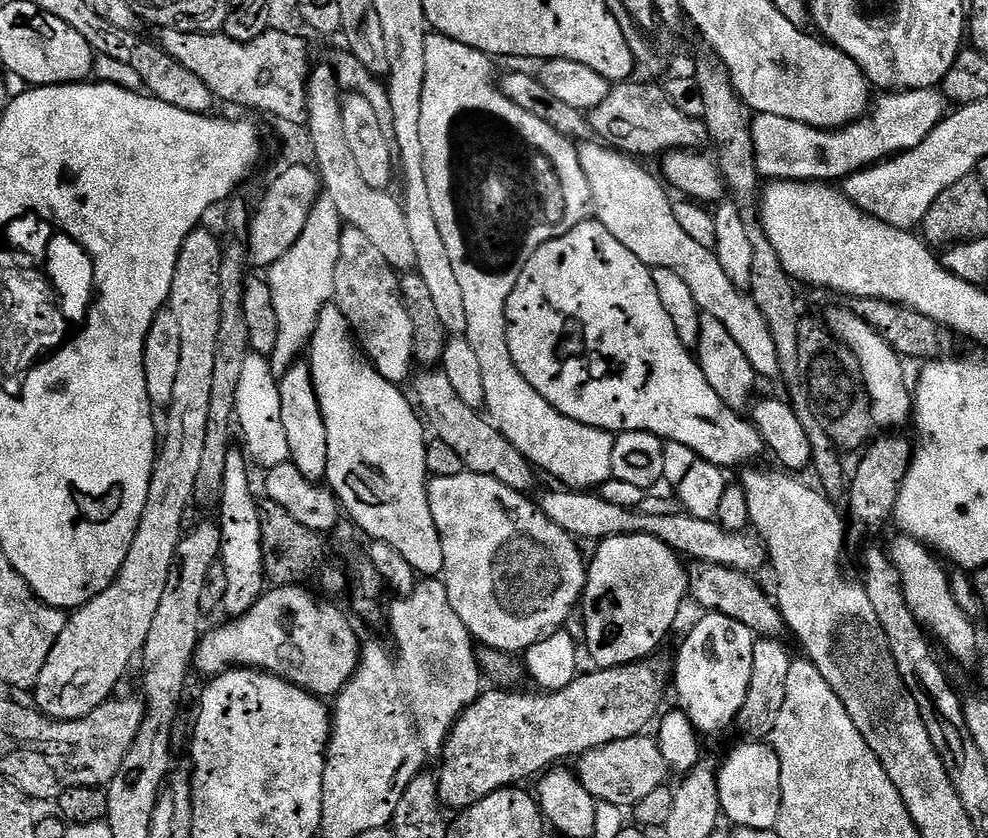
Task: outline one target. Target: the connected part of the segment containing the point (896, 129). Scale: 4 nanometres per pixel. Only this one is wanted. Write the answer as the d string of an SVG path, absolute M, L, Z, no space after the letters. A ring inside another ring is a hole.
M934 88L913 92L885 91L877 96L880 97L877 100L875 97L870 114L845 128L815 128L765 112L753 115L753 156L761 177L768 182L843 182L863 168L871 168L882 160L918 146L918 142L922 142L934 126L941 124L946 115L943 91Z

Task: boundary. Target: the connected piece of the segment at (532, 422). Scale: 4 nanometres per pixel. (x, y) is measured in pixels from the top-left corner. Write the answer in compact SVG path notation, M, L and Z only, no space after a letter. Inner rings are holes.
M433 31L433 32L432 32L432 33L431 33L431 34L429 34L429 35L428 35L428 37L427 37L427 38L426 38L426 82L425 82L425 83L424 83L424 89L423 89L423 90L422 90L422 158L423 158L423 159L424 159L424 169L425 169L425 170L426 170L426 187L427 187L427 189L429 189L429 190L430 190L430 207L431 207L431 208L433 208L433 210L434 210L434 219L435 219L435 220L436 220L436 221L438 221L438 230L442 230L442 242L446 242L446 250L447 250L447 251L448 251L448 253L449 253L449 254L450 254L450 263L451 263L451 265L453 265L453 266L454 266L454 275L456 275L456 276L457 276L457 278L458 278L458 283L459 283L459 285L460 285L460 288L461 288L461 289L462 289L462 295L463 295L463 298L464 298L464 300L465 300L465 301L466 301L466 322L467 322L467 323L468 323L468 325L467 325L467 326L466 326L466 330L465 330L465 331L464 331L464 336L465 336L465 337L466 337L466 339L467 339L467 342L468 342L468 345L469 345L469 346L471 346L471 348L473 348L473 349L474 349L474 354L478 354L478 363L479 363L479 364L480 364L480 365L482 365L482 390L483 390L483 391L484 391L484 403L483 403L483 407L484 407L484 408L485 408L485 409L487 409L487 408L488 408L488 412L487 412L487 411L486 411L486 416L487 416L487 419L489 419L489 420L491 420L491 422L492 422L492 424L493 424L493 425L494 425L494 426L495 426L495 428L496 428L496 429L498 429L498 430L499 430L499 431L500 431L500 432L501 432L501 433L502 433L502 434L503 434L503 435L504 435L504 437L506 437L506 439L507 439L507 440L508 440L508 441L510 441L510 443L511 443L511 444L513 444L513 446L515 446L515 447L516 447L516 448L517 448L517 450L518 450L518 451L520 451L520 453L522 453L522 455L524 455L524 456L525 456L525 457L526 457L526 459L527 459L527 460L528 460L528 462L529 462L529 464L531 464L531 465L533 465L533 466L535 466L535 467L536 467L536 468L537 468L537 469L539 469L539 471L540 471L540 472L541 472L541 473L543 473L543 472L542 472L542 471L544 471L544 472L549 472L549 474L550 474L550 475L552 475L552 476L557 476L557 478L558 478L558 479L560 479L560 480L561 480L561 482L562 482L562 483L564 483L564 484L561 484L561 485L563 485L563 487L564 487L564 488L565 488L565 489L568 489L568 490L596 490L596 489L599 489L599 488L600 488L600 487L601 487L601 485L604 485L604 484L605 484L605 483L607 483L607 481L608 481L608 480L610 480L610 479L612 479L612 471L611 471L611 470L610 470L610 454L611 454L611 453L612 453L612 441L613 441L613 439L614 439L614 436L613 436L613 433L611 433L611 432L603 432L603 431L602 431L602 430L601 430L601 429L600 429L600 428L591 428L591 427L590 427L590 426L586 426L586 425L585 425L585 424L583 424L583 423L582 423L582 422L574 422L574 418L566 418L566 414L562 414L562 413L561 413L561 412L560 412L560 411L559 411L559 410L557 410L557 408L555 408L555 407L554 407L554 406L550 406L550 402L546 402L546 398L542 398L542 394L538 394L538 390L534 390L534 386L530 386L530 382L526 382L526 378L522 378L522 374L521 374L521 373L520 373L520 372L519 372L519 371L518 371L518 370L517 370L517 368L516 368L516 367L515 367L515 366L514 366L514 358L510 358L510 350L509 350L509 349L508 349L508 327L507 327L507 326L506 326L506 302L507 302L507 301L508 301L508 299L509 299L509 298L510 298L510 294L514 294L514 286L515 286L515 285L516 285L516 283L518 283L518 274L522 274L522 266L526 266L526 262L530 262L530 258L531 258L531 257L532 257L532 255L533 255L533 254L534 254L534 250L538 250L538 246L542 246L542 245L543 245L543 244L545 244L545 243L546 243L546 242L550 242L550 241L551 241L551 240L553 240L553 239L554 239L554 238L558 238L558 237L559 237L559 236L561 236L561 235L562 235L562 234L566 234L566 233L567 233L567 232L569 232L569 231L570 231L570 230L574 230L574 226L578 226L578 225L579 225L579 224L580 224L580 223L582 223L582 221L583 221L583 220L587 220L587 219L589 219L589 216L590 216L590 209L591 209L591 208L592 208L592 195L591 195L591 194L590 194L590 186L589 186L589 185L588 185L588 183L587 183L587 182L586 182L586 174L582 174L582 166L581 166L581 165L580 165L580 154L579 154L579 151L578 151L578 148L577 148L577 145L576 145L576 144L575 144L575 143L573 143L573 141L571 141L571 140L569 140L569 139L568 139L568 137L567 137L567 136L563 136L563 135L562 135L562 134L558 134L558 130L554 130L554 129L553 129L553 128L551 128L551 127L550 127L550 126L546 126L546 122L542 122L542 118L534 118L534 114L526 114L526 110L522 110L522 106L514 106L514 102L510 102L510 100L509 100L509 99L508 99L508 98L506 98L506 97L505 97L505 96L504 96L504 95L502 95L502 94L501 94L501 93L500 93L500 91L498 91L498 88L497 88L497 85L496 85L496 84L495 84L495 83L494 83L494 76L493 76L493 80L492 80L492 64L494 64L494 60L493 60L493 57L490 57L490 56L488 56L488 55L487 55L487 54L485 54L485 53L484 53L484 52L479 52L479 51L478 51L478 49L477 49L477 48L471 48L471 47L470 47L470 46L466 46L466 45L465 45L465 44L463 44L463 43L462 43L462 42L458 42L458 41L457 41L457 40L455 40L455 39L454 39L454 38L450 38L450 37L449 37L449 36L443 36L443 34L441 34L441 32L438 32L438 31Z

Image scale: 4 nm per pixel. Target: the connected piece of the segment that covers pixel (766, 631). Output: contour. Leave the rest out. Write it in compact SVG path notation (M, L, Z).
M692 562L688 569L689 597L704 607L705 613L717 612L726 618L734 618L742 622L752 633L760 638L780 638L785 635L784 619L775 599L768 596L755 584L753 577L745 572L735 572L732 568L722 568L717 564L701 564Z

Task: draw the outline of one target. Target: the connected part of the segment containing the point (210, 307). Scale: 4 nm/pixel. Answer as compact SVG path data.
M201 226L192 231L186 238L186 242L182 242L182 250L178 254L178 266L174 266L174 282L172 289L168 295L167 307L174 314L174 318L178 318L178 331L182 334L182 348L180 357L178 358L178 378L174 381L174 398L172 403L167 405L168 412L168 429L163 429L162 432L162 447L156 454L156 465L152 471L150 478L150 494L146 498L146 510L142 510L142 522L138 522L138 530L134 534L134 542L130 542L130 554L126 554L126 562L122 562L122 570L118 570L118 574L114 578L114 582L103 592L94 597L90 602L83 604L81 608L75 609L68 616L66 626L62 630L62 634L58 634L58 638L54 642L54 646L50 650L50 658L46 658L46 666L42 666L42 674L38 674L38 682L34 689L36 701L35 707L39 709L43 715L49 720L77 720L86 714L90 714L98 706L102 706L107 700L113 699L116 687L120 684L120 679L128 672L128 667L132 664L132 659L139 657L144 651L144 643L150 635L150 626L154 622L154 613L158 610L160 599L162 599L162 590L166 590L166 578L170 578L170 566L174 562L174 554L178 550L182 537L185 535L182 528L182 514L186 508L194 504L194 482L198 482L198 469L202 463L202 453L204 443L206 443L206 422L210 422L210 385L214 382L214 354L218 350L218 322L222 314L222 290L220 289L220 267L222 266L222 258L224 257L224 248L220 240L212 232L207 232L207 227Z

